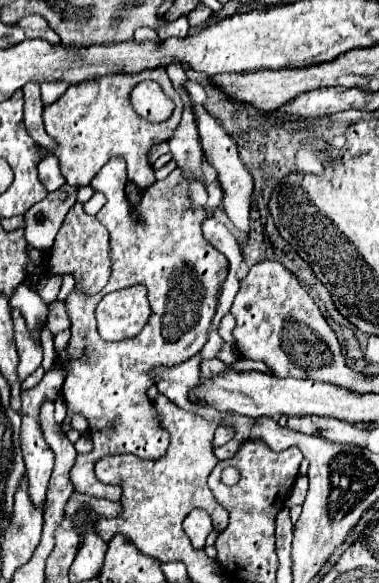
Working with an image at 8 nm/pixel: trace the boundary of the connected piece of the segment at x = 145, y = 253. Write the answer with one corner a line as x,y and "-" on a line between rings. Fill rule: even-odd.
111,158
99,174
93,178
91,186
95,192
103,192
107,198
107,204
97,212
97,220
109,230
109,242
111,242
111,258
113,258
113,272
107,282
107,286
97,296
81,296
81,288
73,288
71,294
65,298
65,306
71,318
71,340
63,352
55,356
55,364
59,368
65,368
65,382
63,382
63,400
67,404
67,414
79,412
89,422
89,434
93,442
93,450
87,454
77,454
71,482
77,492
89,494
93,498
107,498
107,500
121,500
123,488
121,486
109,486
101,484
95,474
93,466
95,462
105,454
135,454
139,458
161,458
165,454
165,448
169,446
169,432
161,425
157,410
153,408
153,402
147,398
147,388
153,386
153,368
157,366
173,366
189,360
191,356
199,354
201,348
207,342
207,330
211,324
211,318
215,314
217,306
217,288
227,278
229,262
227,258
217,252
201,234
201,222
209,212
205,208
197,208
189,200
189,182
179,168
175,168
165,180
155,182
145,194
139,204
139,218
141,224
131,216
131,208
125,196
125,182
127,182
127,168
125,160
-
133,284
145,284
149,292
151,302
151,318
149,324
131,340
121,342
105,342
101,340
97,329
95,309
99,300
121,286
133,286

